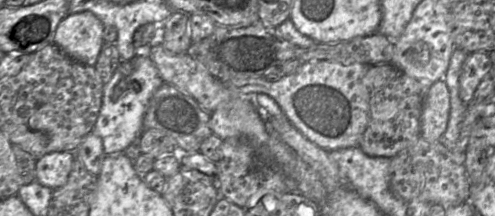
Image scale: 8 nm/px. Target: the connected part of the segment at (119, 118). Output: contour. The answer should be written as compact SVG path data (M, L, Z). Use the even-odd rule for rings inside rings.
M136 55L132 62L133 71L130 75L124 76L117 69L103 88L102 104L92 133L101 138L106 155L123 153L140 137L149 102L157 89L165 83L150 57Z

